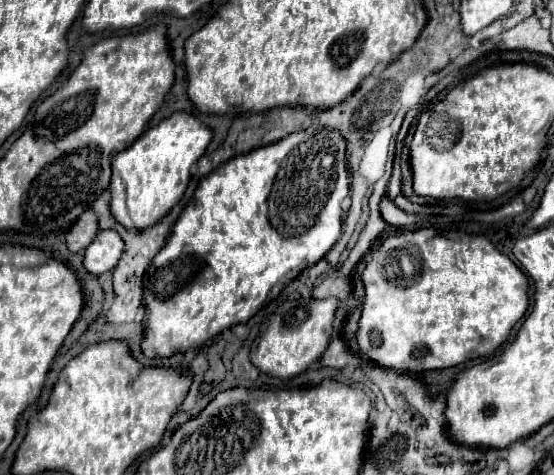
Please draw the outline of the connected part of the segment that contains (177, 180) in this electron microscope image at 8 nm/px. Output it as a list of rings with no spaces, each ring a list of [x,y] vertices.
[[[176,111],[152,129],[146,129],[122,155],[112,159],[110,211],[114,219],[130,229],[146,229],[158,223],[184,195],[190,167],[204,155],[212,131],[194,115]]]

